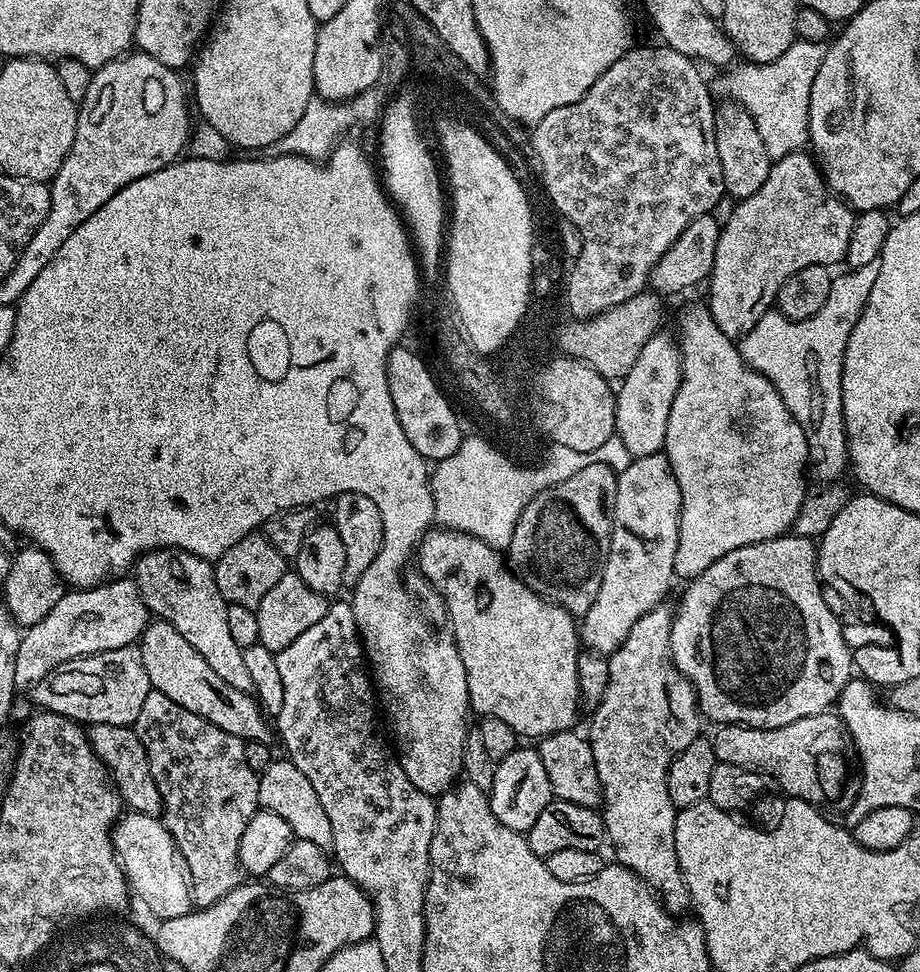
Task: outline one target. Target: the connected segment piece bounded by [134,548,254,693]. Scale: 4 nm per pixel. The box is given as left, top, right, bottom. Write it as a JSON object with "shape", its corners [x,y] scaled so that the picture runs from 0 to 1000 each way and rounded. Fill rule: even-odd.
{"shape":[[[170,564],[166,568],[159,568],[148,575],[146,596],[152,604],[157,622],[161,624],[166,635],[187,642],[189,648],[193,648],[193,652],[198,652],[198,656],[202,656],[202,660],[207,660],[207,665],[211,665],[211,669],[215,669],[215,673],[224,677],[224,682],[232,687],[233,693],[237,693],[237,698],[241,698],[241,702],[250,702],[254,710],[274,712],[276,701],[272,699],[272,693],[267,689],[267,680],[263,678],[265,668],[259,665],[259,660],[254,660],[254,655],[250,652],[246,637],[246,628],[249,622],[237,607],[235,585],[227,577],[197,564]]]}

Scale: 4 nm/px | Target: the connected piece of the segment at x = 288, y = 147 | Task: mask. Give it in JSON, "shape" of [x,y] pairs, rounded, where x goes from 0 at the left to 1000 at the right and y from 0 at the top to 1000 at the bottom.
{"shape":[[[401,93],[377,105],[362,105],[340,101],[333,109],[333,113],[328,113],[328,121],[324,121],[324,126],[320,126],[320,134],[315,134],[315,138],[302,142],[302,146],[293,149],[289,154],[290,159],[330,160],[335,165],[345,167],[355,166],[362,154],[365,153],[365,149],[377,141],[374,139],[386,128],[393,127],[403,115],[410,114],[409,116],[412,116],[418,110],[418,100],[413,100],[411,96],[412,94]]]}

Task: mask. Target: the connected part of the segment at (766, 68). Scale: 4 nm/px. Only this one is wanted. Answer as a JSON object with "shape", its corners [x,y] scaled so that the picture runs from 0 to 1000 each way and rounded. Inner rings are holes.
{"shape":[[[866,39],[859,51],[850,56],[850,60],[841,60],[841,64],[836,66],[804,64],[795,72],[779,77],[783,79],[778,86],[776,82],[777,94],[787,98],[784,100],[790,101],[797,107],[807,108],[820,121],[824,138],[828,138],[833,154],[840,166],[849,165],[860,156],[871,155],[878,148],[880,88],[889,76],[889,68],[893,68],[896,51],[895,44],[876,43]]]}

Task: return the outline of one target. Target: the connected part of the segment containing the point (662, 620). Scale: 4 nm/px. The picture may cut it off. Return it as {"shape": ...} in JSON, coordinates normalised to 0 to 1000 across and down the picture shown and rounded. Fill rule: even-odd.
{"shape":[[[718,623],[698,632],[698,636],[693,636],[693,640],[689,640],[685,652],[680,652],[680,660],[676,660],[676,665],[672,665],[672,669],[660,676],[661,705],[659,706],[659,714],[654,714],[651,724],[647,725],[645,733],[648,734],[643,737],[643,746],[640,747],[639,753],[637,752],[637,760],[643,767],[646,788],[650,788],[650,805],[652,806],[652,818],[654,820],[654,838],[659,853],[659,864],[663,872],[665,868],[666,874],[670,876],[668,888],[676,890],[677,893],[683,893],[690,901],[702,906],[705,914],[715,920],[725,937],[732,940],[743,940],[749,937],[752,925],[748,919],[746,907],[741,903],[741,895],[737,891],[737,879],[733,870],[733,850],[735,849],[737,832],[733,829],[733,825],[728,825],[726,793],[733,784],[733,780],[737,776],[741,776],[741,772],[746,772],[746,767],[750,767],[750,763],[754,763],[762,756],[763,738],[760,728],[757,727],[757,712],[752,709],[751,702],[739,693],[739,690],[733,685],[728,673],[728,648],[730,647],[732,633],[732,627],[726,626],[726,623]]]}

